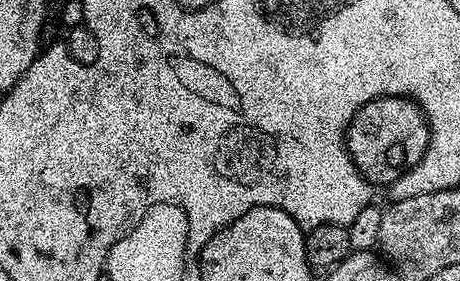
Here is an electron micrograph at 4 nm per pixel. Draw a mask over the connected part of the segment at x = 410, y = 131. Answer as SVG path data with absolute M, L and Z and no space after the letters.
M381 96L368 101L346 128L346 152L363 180L389 186L420 160L430 140L426 113L404 96Z

